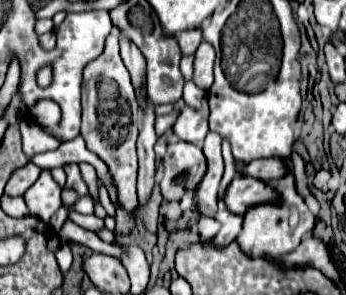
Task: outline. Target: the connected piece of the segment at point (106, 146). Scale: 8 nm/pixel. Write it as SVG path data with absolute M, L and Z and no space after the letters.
M115 32L107 36L105 52L89 62L83 70L83 84L81 84L81 104L83 104L83 118L81 118L81 136L87 148L97 154L109 168L113 186L117 190L117 204L133 214L137 210L137 152L135 142L139 134L139 104L133 92L133 84L125 64L119 56L119 38Z

